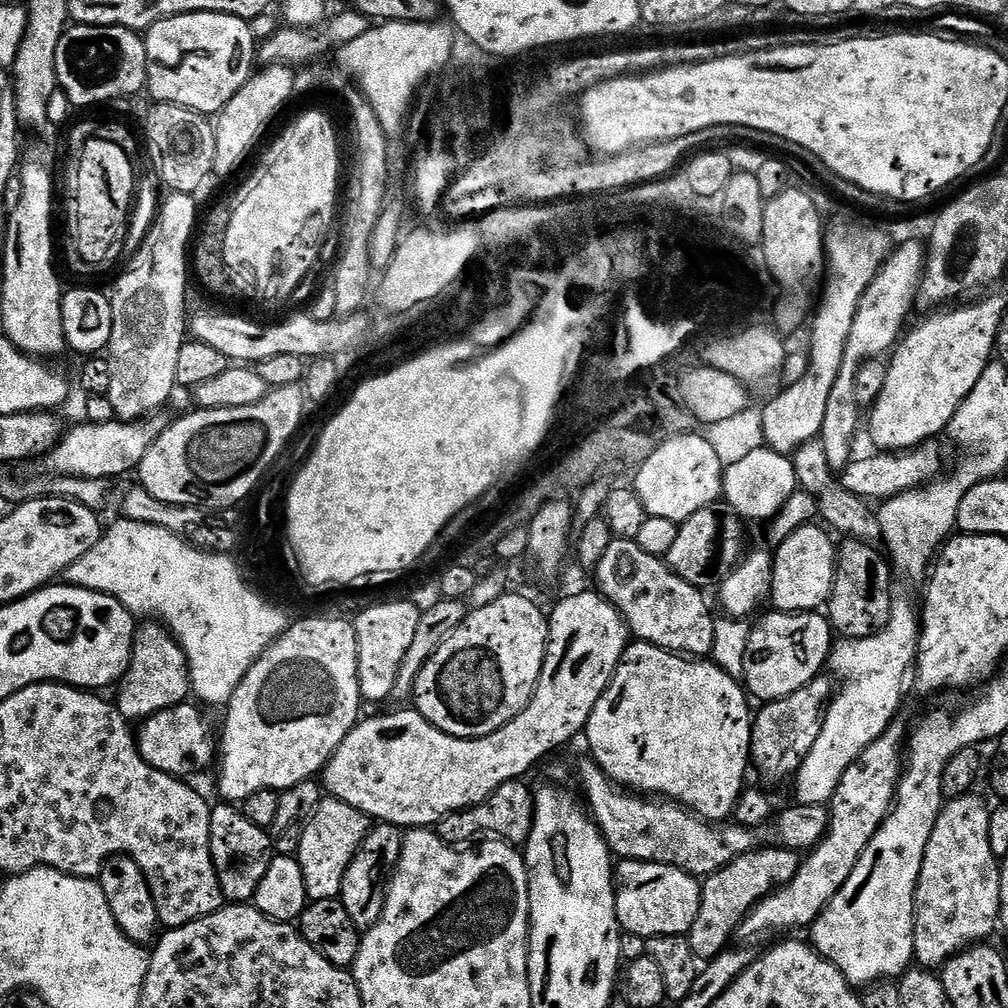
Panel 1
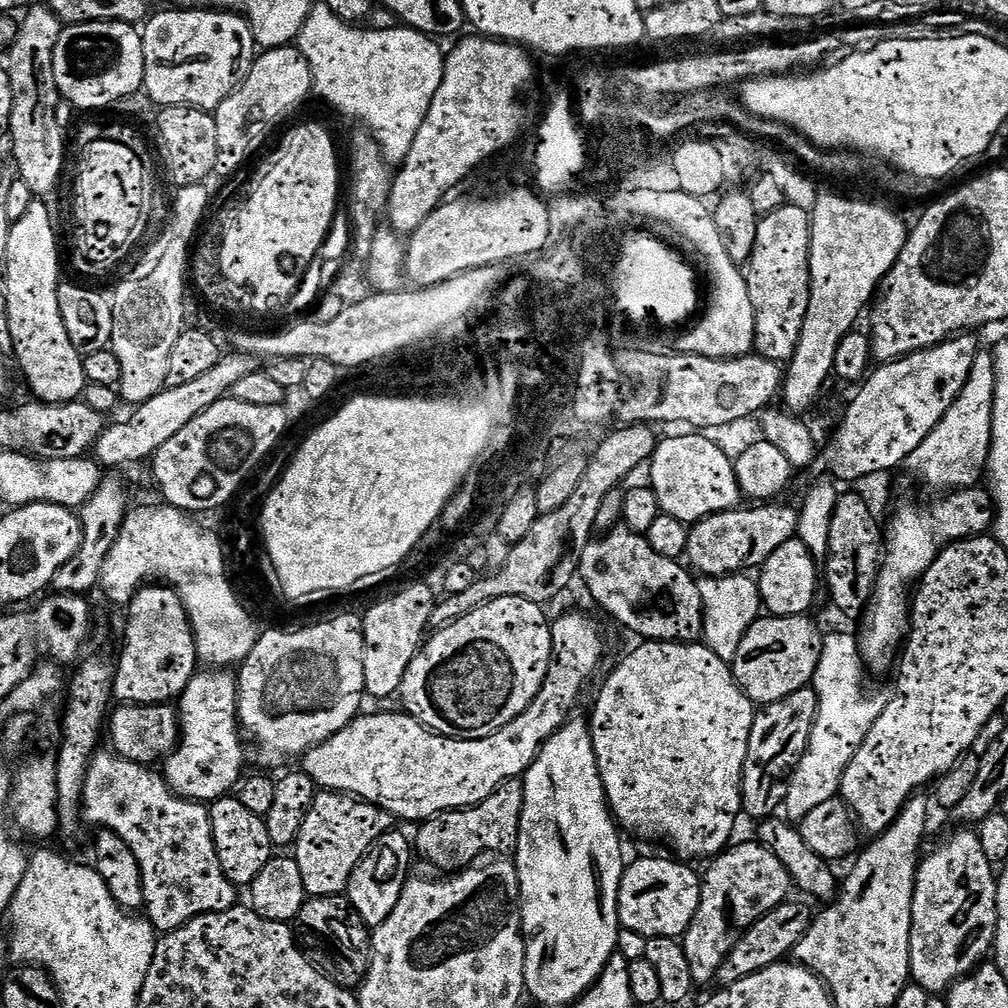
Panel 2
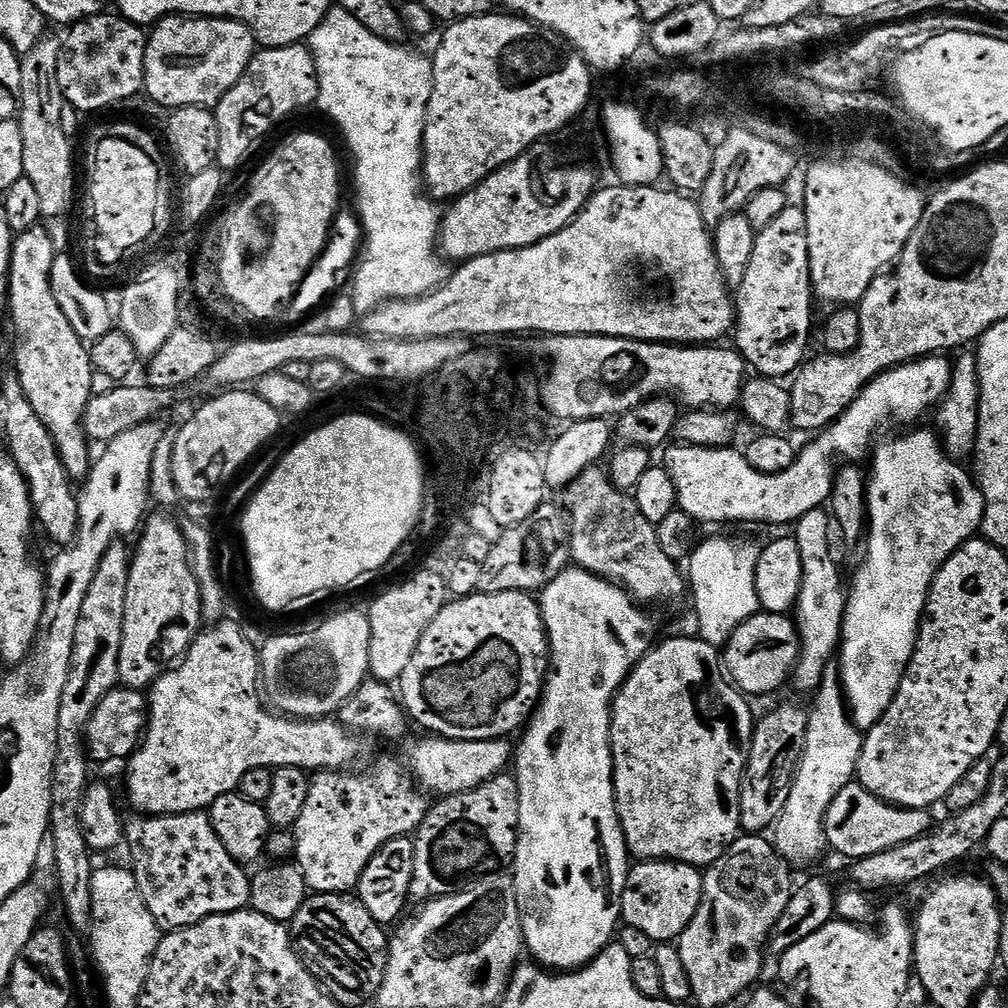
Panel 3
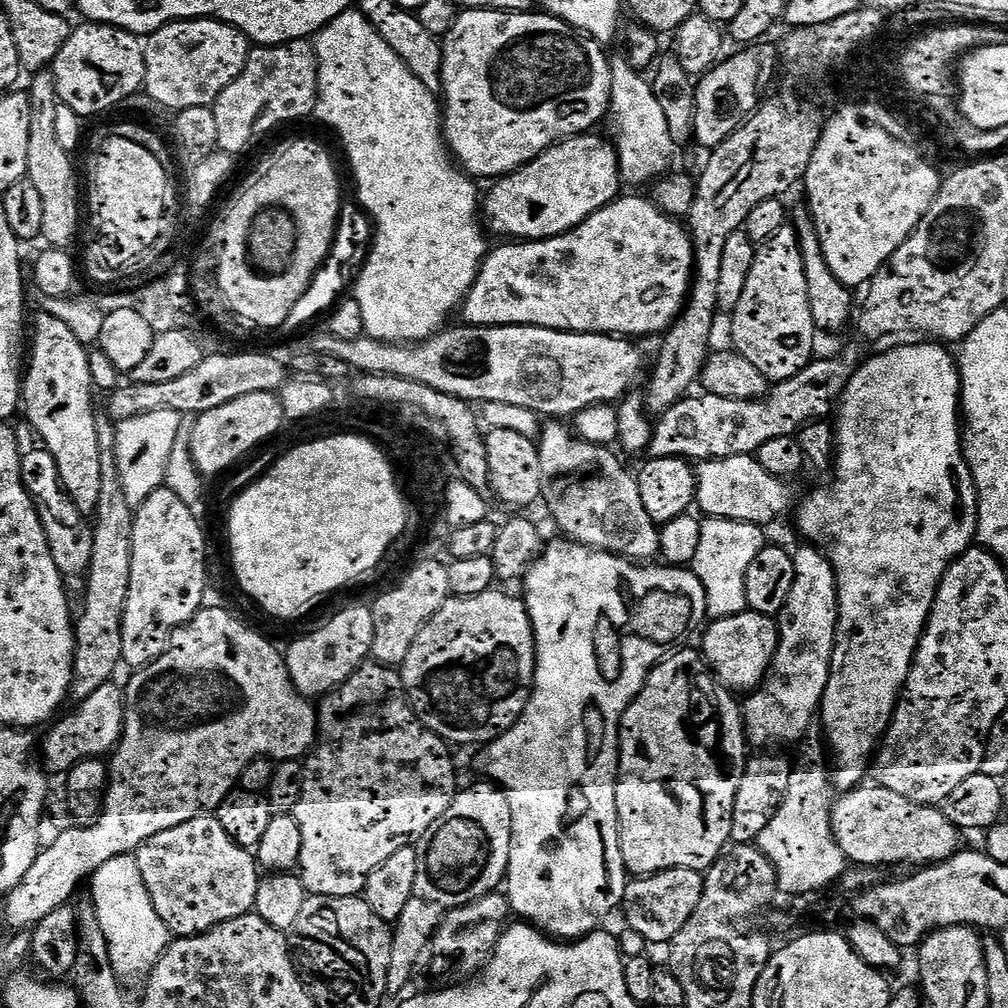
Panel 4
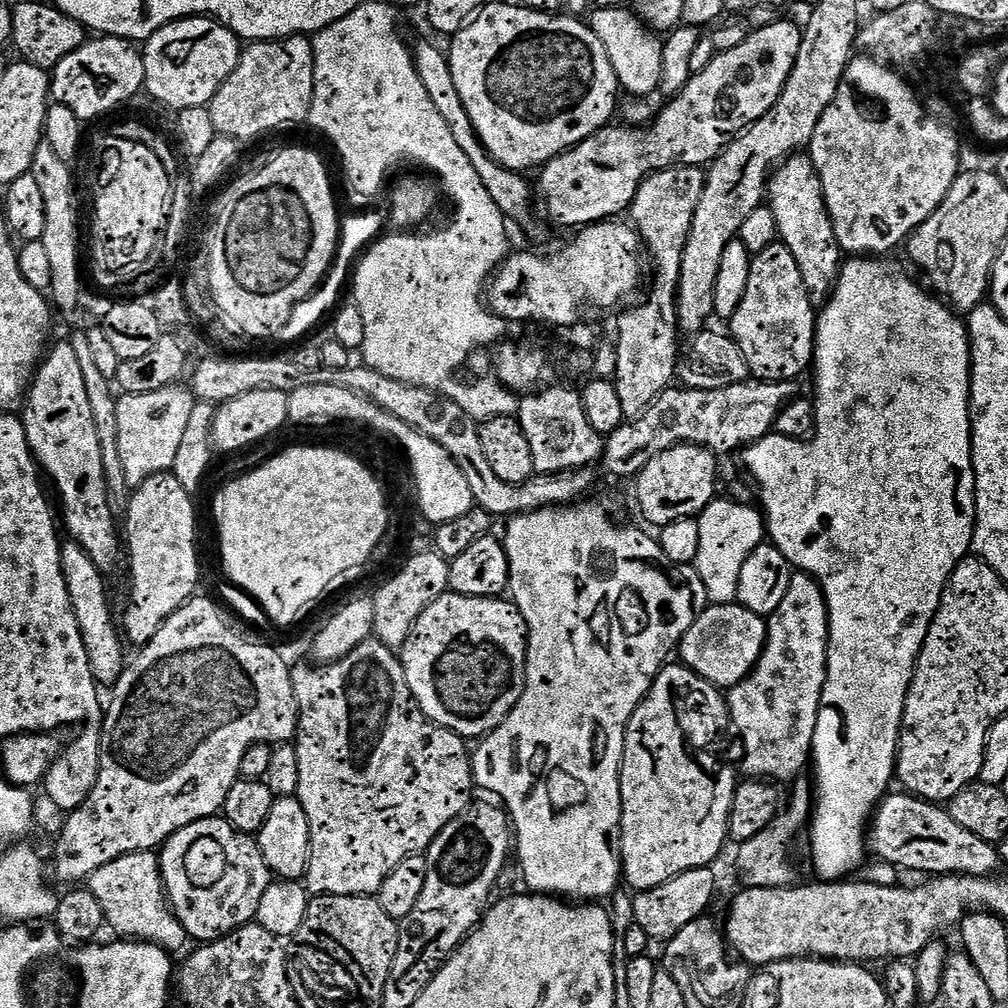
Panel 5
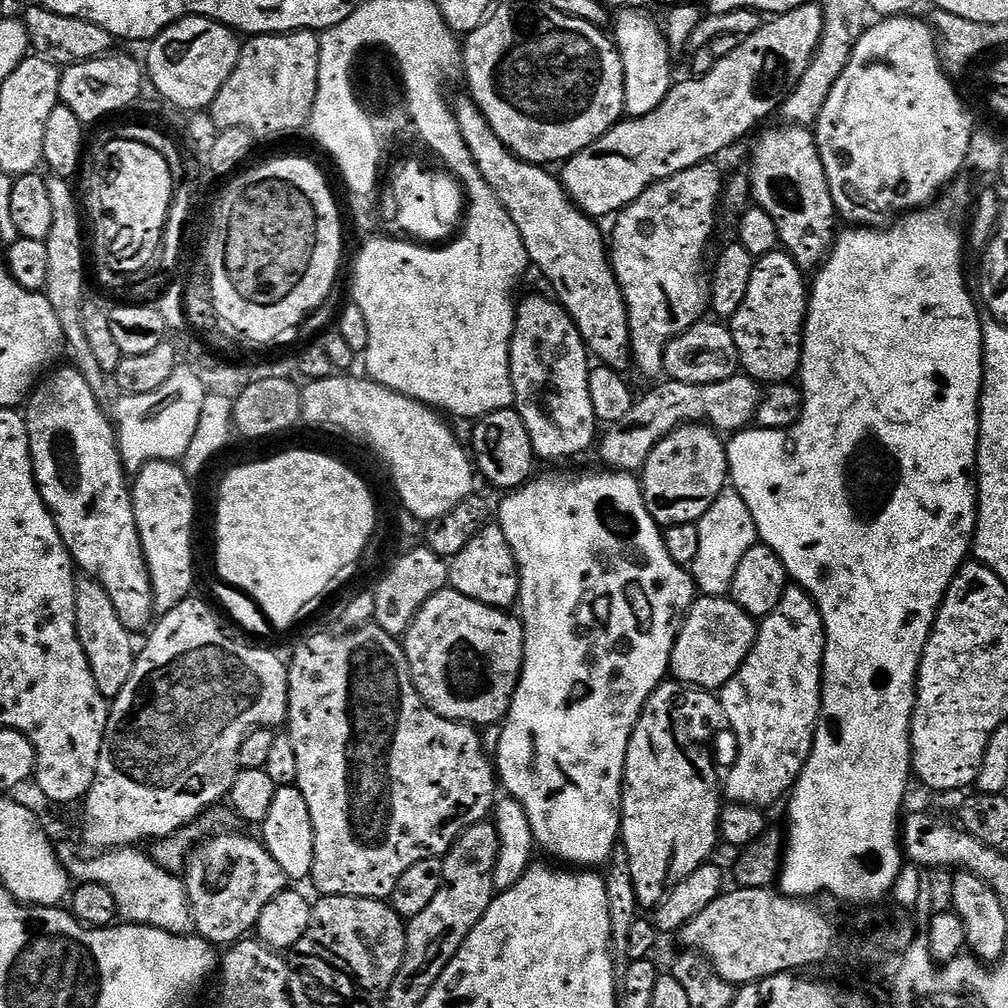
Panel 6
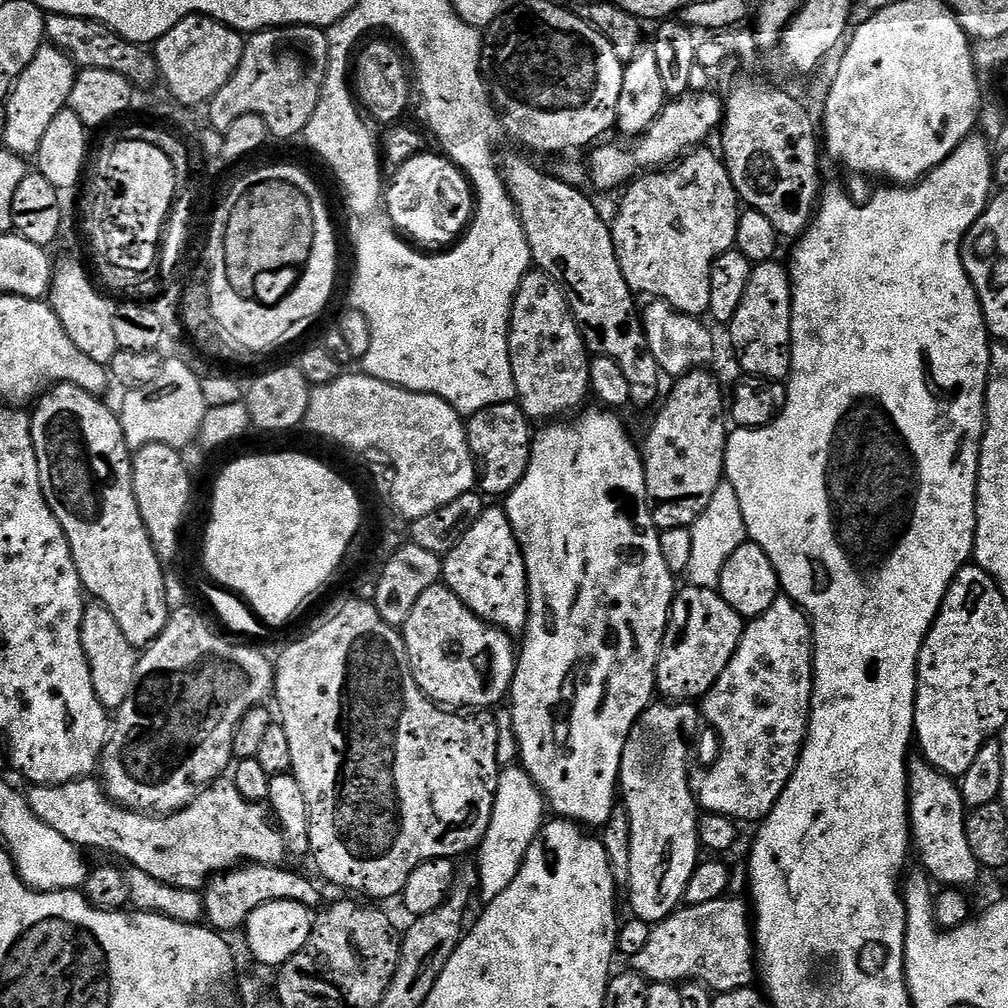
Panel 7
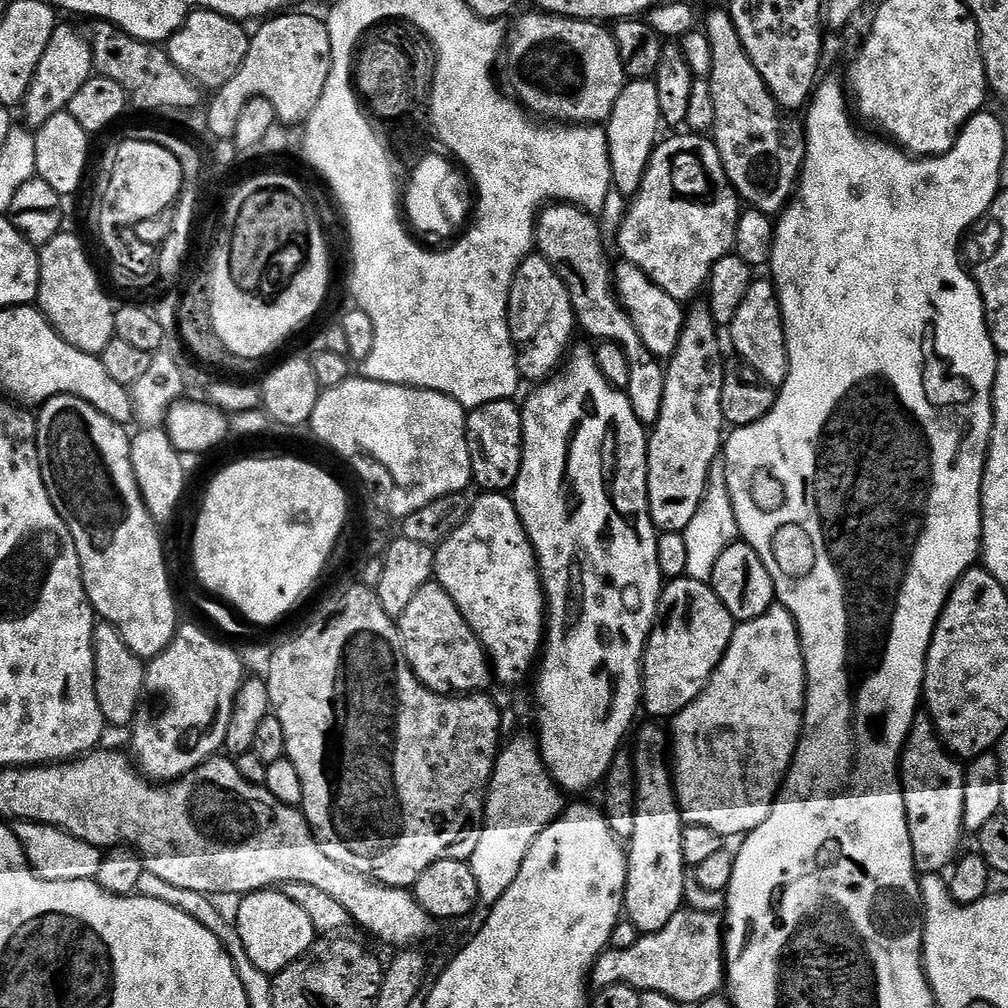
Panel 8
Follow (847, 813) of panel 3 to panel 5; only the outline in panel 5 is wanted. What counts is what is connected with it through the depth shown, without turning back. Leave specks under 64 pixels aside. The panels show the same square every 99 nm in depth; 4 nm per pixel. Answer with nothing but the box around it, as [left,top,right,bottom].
[870,794,1001,876]

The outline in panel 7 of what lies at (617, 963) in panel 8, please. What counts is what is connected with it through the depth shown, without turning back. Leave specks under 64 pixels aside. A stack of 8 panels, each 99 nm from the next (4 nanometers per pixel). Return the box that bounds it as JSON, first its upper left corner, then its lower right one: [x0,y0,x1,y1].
[630,898,758,994]

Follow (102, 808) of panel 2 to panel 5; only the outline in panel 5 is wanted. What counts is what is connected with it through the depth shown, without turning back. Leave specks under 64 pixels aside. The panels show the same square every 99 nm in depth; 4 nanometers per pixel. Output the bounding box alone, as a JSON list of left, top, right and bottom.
[158,818,274,942]

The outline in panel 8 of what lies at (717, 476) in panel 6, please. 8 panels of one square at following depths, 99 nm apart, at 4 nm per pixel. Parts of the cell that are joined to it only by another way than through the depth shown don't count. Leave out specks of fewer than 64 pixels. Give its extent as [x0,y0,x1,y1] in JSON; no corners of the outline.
[648,303,726,533]

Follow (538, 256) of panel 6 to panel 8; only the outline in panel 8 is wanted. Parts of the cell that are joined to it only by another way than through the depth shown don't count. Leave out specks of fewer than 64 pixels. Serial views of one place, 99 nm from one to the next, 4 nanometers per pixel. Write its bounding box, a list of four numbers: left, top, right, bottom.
[536,202,666,426]

